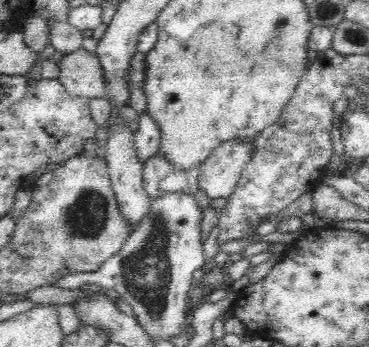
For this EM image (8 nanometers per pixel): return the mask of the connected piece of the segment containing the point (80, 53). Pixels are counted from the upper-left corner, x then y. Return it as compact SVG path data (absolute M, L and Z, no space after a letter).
M81 48L66 54L59 67L59 80L68 94L88 99L106 97L104 69L96 54Z

